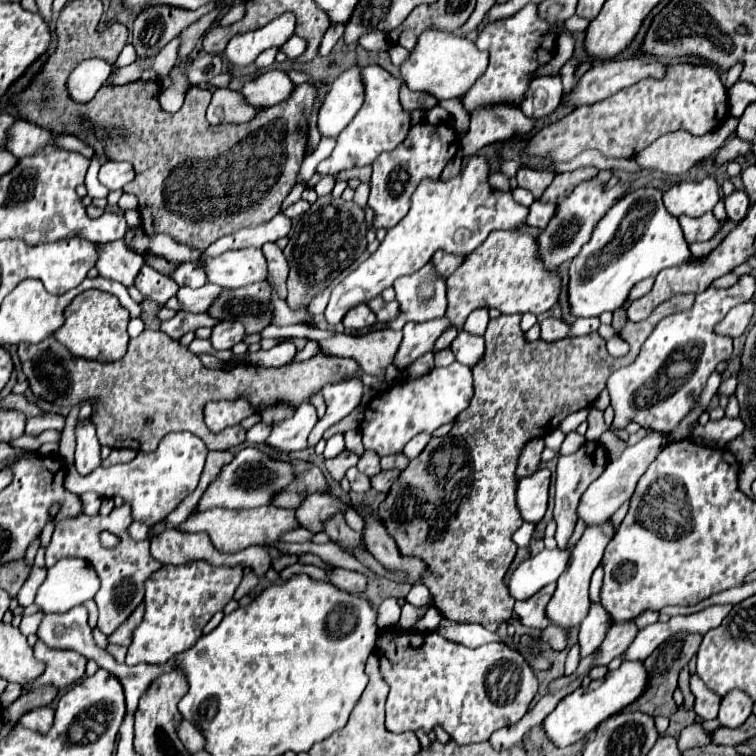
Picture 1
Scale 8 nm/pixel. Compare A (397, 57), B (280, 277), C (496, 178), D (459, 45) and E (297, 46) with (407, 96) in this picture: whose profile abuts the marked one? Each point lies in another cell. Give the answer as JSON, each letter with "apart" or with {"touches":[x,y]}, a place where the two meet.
{"A":"apart","B":"apart","C":"apart","D":{"touches":[421,92]},"E":"apart"}

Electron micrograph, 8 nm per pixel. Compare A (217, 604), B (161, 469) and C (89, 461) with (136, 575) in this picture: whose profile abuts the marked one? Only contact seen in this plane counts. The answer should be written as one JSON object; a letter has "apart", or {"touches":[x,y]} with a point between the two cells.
{"A":{"touches":[148,580]},"B":{"touches":[130,508]},"C":"apart"}

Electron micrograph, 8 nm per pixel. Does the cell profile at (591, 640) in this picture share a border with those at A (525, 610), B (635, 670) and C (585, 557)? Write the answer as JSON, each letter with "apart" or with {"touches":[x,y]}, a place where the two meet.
{"A":"apart","B":"apart","C":{"touches":[587,613]}}

